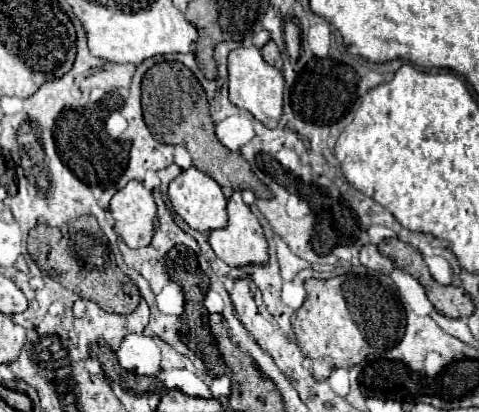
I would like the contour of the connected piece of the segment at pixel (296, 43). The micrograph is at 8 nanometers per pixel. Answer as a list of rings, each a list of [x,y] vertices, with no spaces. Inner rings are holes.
[[[288,19],[284,33],[286,33],[286,49],[288,49],[288,55],[292,59],[298,59],[298,51],[300,51],[300,29],[298,29],[298,25],[292,19]]]

